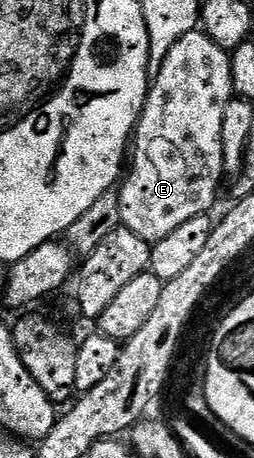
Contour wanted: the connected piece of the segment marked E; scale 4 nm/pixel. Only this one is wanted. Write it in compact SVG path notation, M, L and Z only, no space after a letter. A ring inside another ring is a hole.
M198 30L179 38L179 42L175 42L171 54L167 54L167 62L163 62L159 74L152 77L149 86L149 97L145 100L145 108L141 111L141 119L137 122L135 135L131 140L131 159L128 161L127 171L120 181L119 191L117 192L119 214L121 215L123 227L131 230L131 234L139 234L139 238L143 238L150 246L158 244L163 238L167 238L167 234L172 234L178 226L183 226L183 222L187 222L190 218L204 216L214 211L212 209L213 203L216 202L217 191L221 188L221 178L223 179L226 175L223 160L223 114L226 113L227 104L234 100L229 57L230 53L224 52L219 46L215 46L215 42L211 42L211 38L204 30Z

